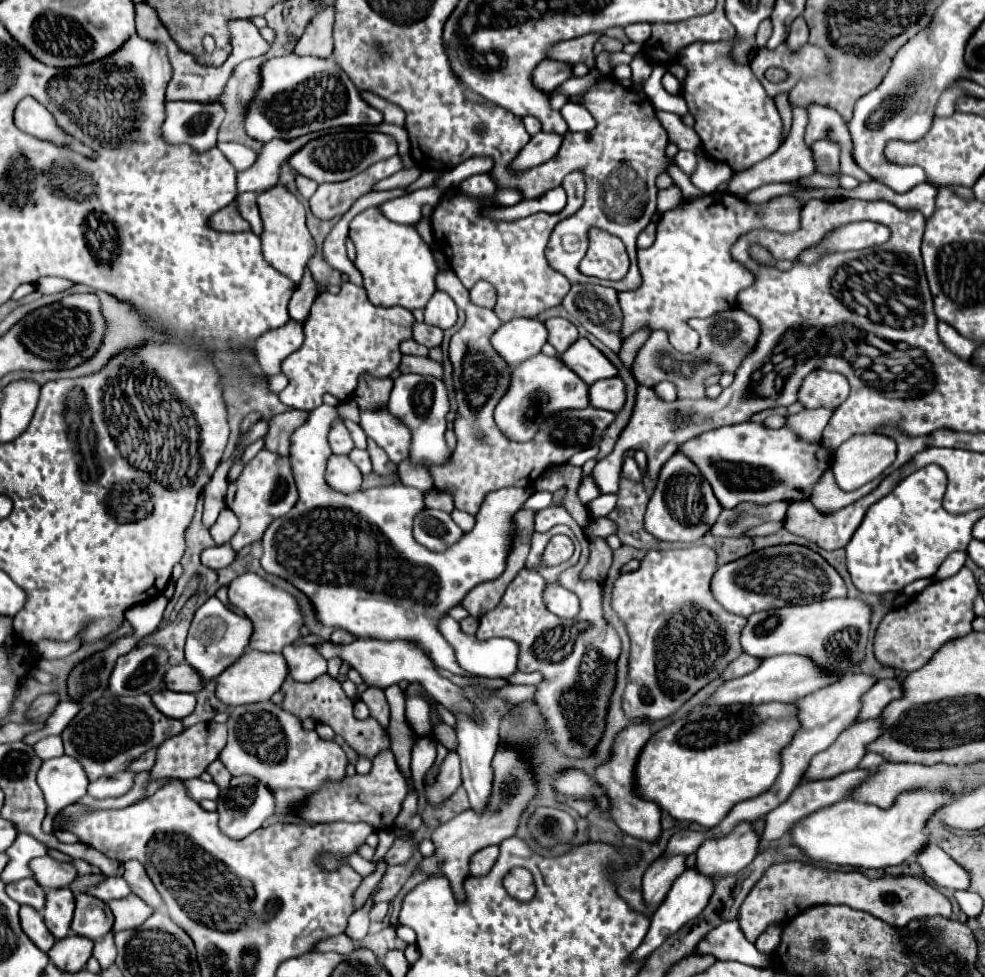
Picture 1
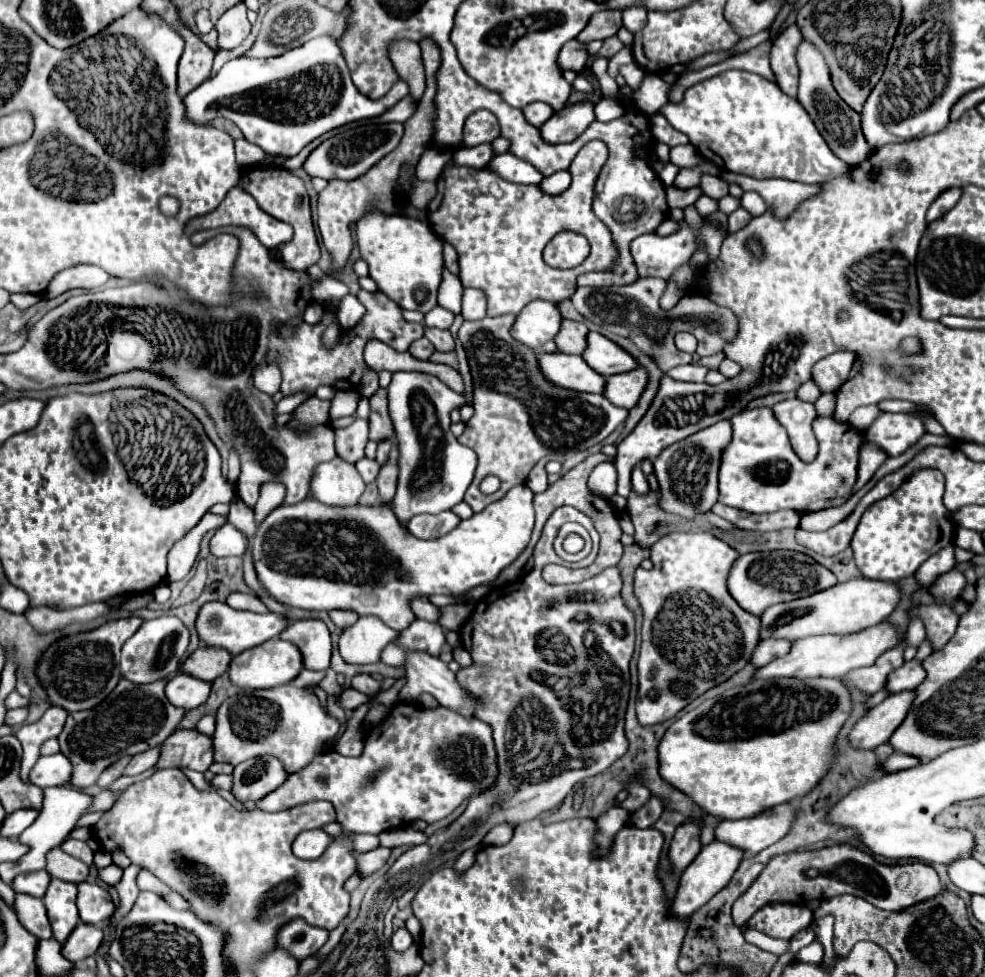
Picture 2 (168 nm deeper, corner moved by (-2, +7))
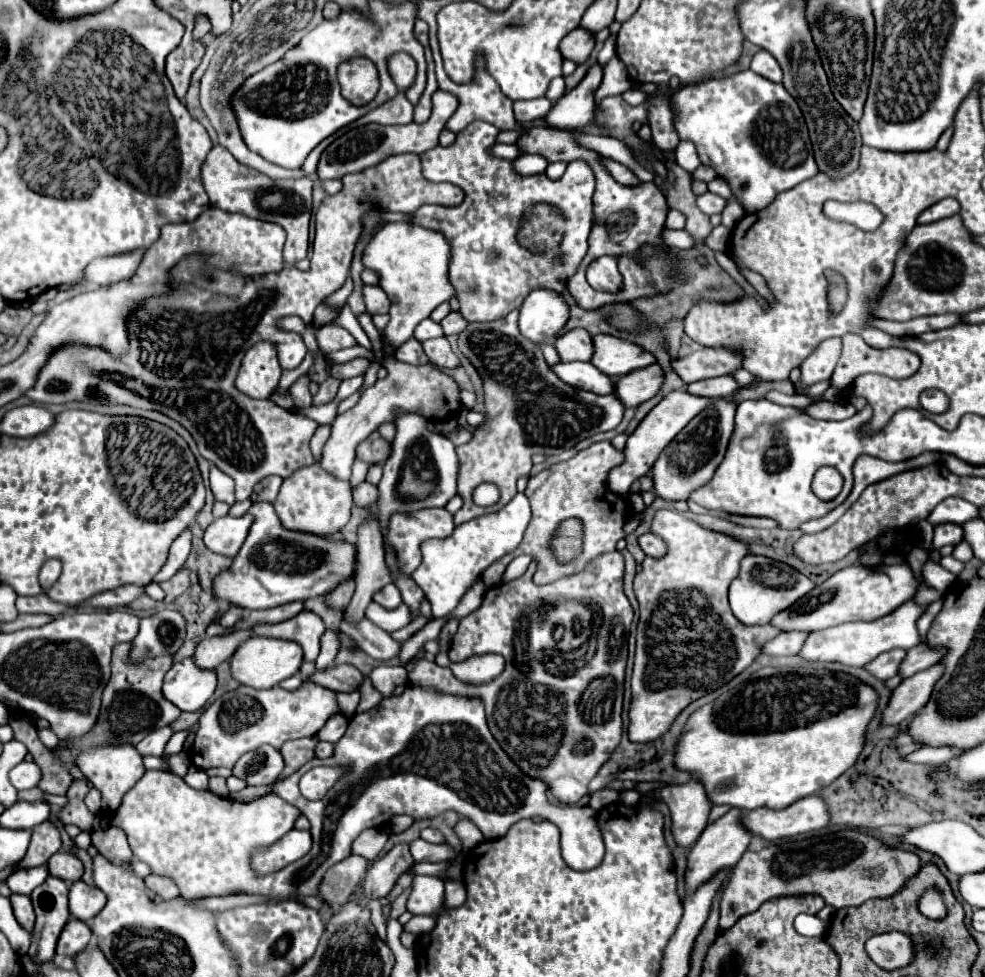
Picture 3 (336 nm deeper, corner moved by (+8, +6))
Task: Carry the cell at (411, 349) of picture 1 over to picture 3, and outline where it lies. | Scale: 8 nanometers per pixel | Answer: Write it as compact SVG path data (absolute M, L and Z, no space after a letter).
M409 338L409 342L401 344L395 352L395 358L399 362L405 362L405 364L413 364L413 366L419 366L419 364L427 364L429 358L425 358L425 352L423 352L423 346L421 342L417 342L415 338Z

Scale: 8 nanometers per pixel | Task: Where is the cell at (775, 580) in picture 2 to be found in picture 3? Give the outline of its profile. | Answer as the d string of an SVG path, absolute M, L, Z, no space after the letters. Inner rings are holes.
M745 556L741 560L739 576L729 586L729 602L735 618L739 618L743 624L767 624L773 614L789 608L795 600L799 600L813 588L815 582L809 576L783 562L769 560L767 556ZM773 590L779 590L781 594L773 594Z

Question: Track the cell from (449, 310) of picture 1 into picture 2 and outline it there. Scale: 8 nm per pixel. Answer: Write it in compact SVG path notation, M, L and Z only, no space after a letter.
M439 305L435 309L431 309L431 313L425 315L425 327L437 327L437 329L449 329L453 323L453 313L443 311Z

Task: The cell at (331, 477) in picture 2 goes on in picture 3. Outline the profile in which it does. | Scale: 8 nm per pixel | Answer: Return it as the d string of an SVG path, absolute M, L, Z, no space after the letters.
M313 464L293 472L289 478L283 480L279 496L273 506L283 526L291 530L331 536L331 534L337 534L349 522L353 496L351 496L351 486L347 480L333 478L333 474L329 474L327 470L321 470L321 464Z

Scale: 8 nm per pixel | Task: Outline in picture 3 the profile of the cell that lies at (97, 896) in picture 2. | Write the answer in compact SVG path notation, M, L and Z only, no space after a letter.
M83 880L73 882L69 888L69 910L77 920L89 922L105 906L105 902L105 894L99 888L85 884Z

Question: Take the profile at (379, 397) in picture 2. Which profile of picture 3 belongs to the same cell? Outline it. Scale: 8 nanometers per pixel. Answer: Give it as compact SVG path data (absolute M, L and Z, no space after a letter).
M373 432L367 440L363 440L357 448L357 458L375 464L375 462L383 462L389 456L389 444L381 438L379 432Z

